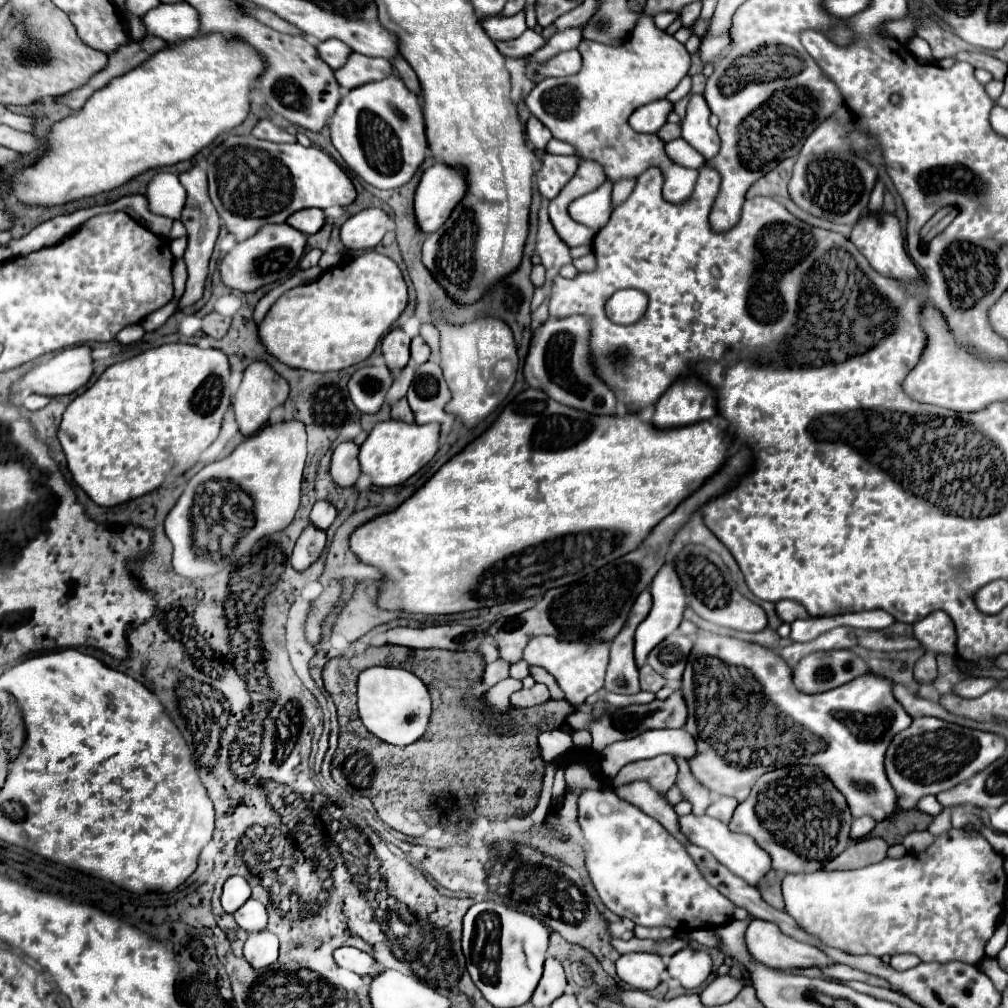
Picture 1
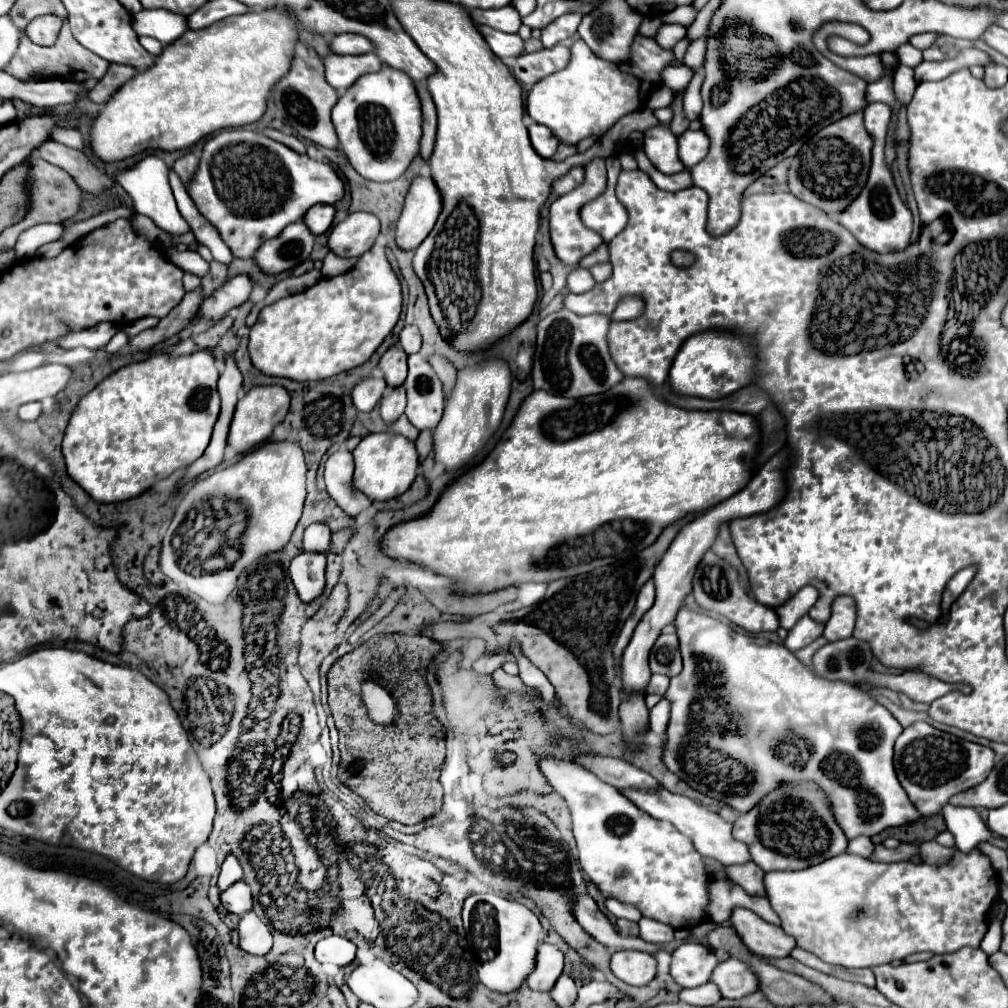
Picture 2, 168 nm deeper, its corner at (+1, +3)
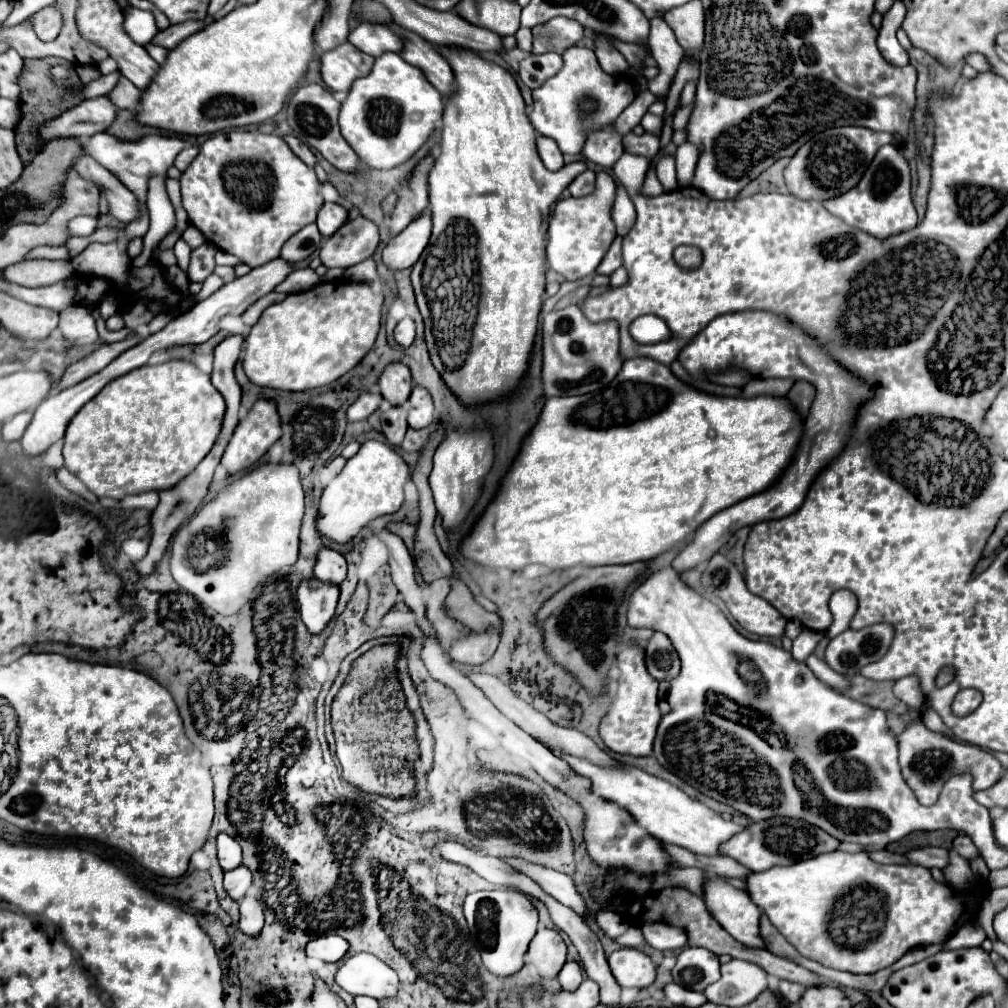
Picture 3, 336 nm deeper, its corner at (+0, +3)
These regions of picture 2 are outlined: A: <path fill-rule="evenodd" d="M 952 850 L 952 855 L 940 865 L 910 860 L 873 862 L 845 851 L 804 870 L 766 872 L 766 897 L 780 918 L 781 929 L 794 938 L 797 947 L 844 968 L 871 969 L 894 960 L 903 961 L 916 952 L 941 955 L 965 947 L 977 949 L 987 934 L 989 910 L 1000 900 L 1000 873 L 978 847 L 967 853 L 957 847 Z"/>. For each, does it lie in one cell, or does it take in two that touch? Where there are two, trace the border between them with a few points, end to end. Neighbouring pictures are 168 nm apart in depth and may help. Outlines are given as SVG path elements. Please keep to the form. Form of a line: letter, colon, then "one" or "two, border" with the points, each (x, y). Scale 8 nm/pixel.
A: one

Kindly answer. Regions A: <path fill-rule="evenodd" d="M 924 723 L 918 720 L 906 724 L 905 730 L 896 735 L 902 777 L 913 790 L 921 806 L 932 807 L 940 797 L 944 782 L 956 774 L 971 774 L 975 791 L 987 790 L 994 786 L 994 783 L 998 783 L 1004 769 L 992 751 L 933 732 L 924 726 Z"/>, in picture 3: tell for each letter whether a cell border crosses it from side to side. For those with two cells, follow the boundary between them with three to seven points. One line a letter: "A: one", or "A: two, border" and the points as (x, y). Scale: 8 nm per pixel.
A: one

